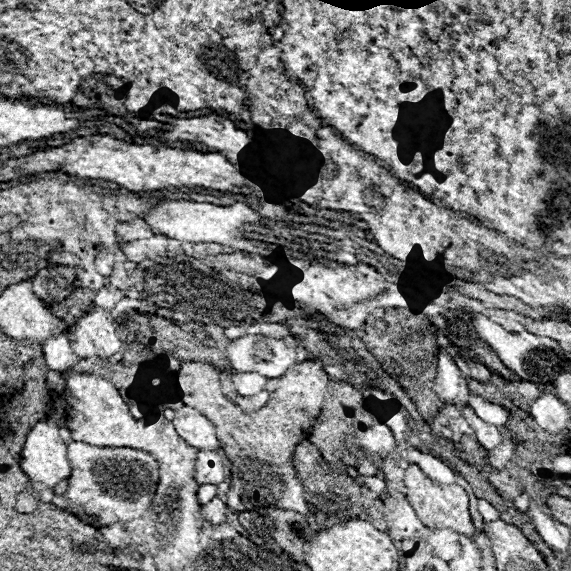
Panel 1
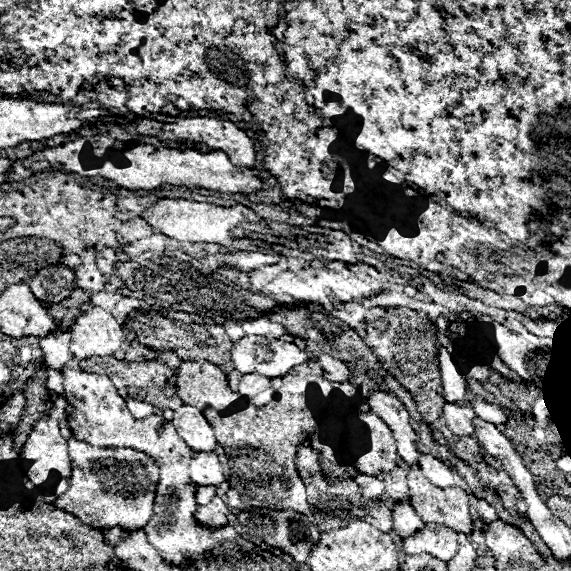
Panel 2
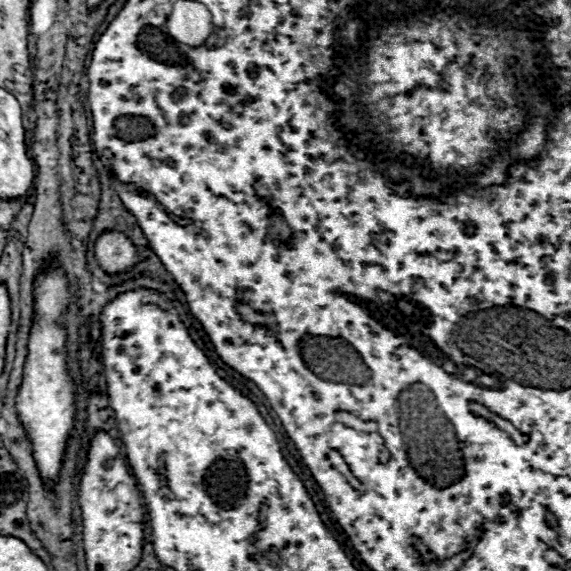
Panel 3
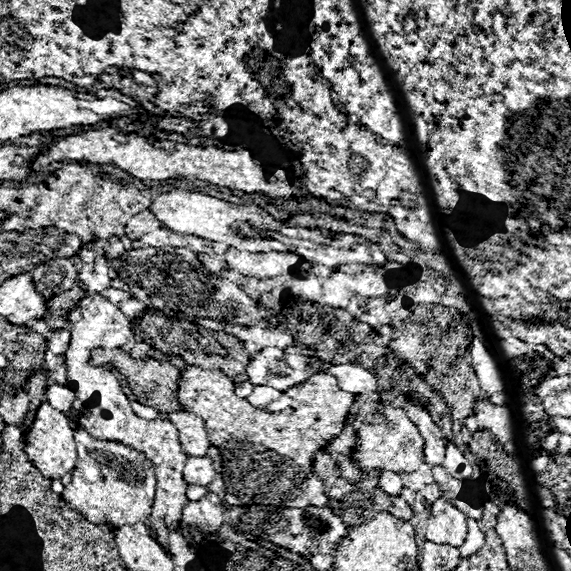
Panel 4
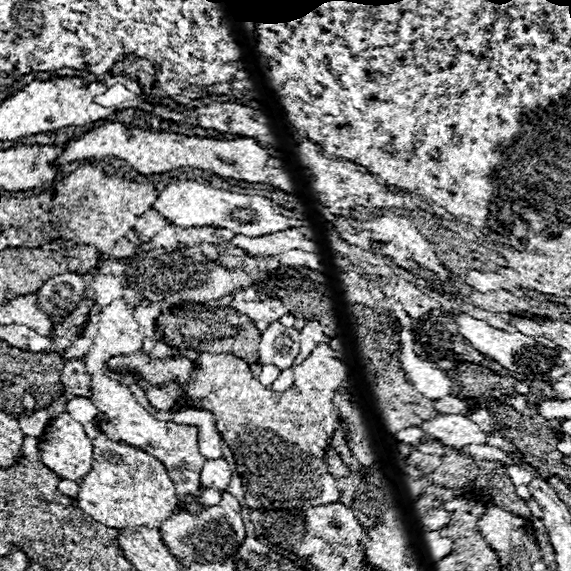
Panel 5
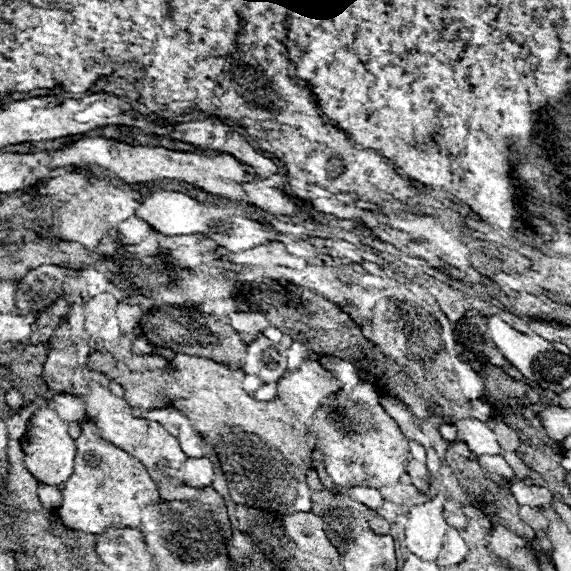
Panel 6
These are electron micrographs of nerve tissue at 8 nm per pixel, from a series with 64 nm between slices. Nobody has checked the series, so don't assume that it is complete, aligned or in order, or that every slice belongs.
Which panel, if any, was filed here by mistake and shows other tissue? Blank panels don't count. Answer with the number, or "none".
3

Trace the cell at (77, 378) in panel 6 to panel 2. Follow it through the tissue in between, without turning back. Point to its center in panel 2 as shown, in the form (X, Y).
(54, 378)

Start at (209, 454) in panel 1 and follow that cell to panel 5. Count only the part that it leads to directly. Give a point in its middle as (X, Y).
(214, 474)

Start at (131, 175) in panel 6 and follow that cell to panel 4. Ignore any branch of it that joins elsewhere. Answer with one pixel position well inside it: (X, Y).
(154, 161)

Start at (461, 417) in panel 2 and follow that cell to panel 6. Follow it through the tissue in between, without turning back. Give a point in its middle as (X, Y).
(483, 441)

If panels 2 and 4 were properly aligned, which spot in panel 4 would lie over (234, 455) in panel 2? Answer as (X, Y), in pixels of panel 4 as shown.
(234, 457)

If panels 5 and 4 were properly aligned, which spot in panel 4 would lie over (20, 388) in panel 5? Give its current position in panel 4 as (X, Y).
(3, 371)

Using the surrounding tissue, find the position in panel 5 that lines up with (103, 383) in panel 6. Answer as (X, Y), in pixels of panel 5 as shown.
(123, 387)

